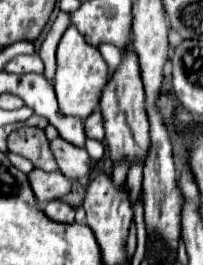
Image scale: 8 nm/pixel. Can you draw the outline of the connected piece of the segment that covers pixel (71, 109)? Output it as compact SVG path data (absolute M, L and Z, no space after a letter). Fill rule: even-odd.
M69 25L69 29L63 33L59 47L57 47L57 75L55 75L55 93L59 99L59 109L65 115L87 119L93 109L99 105L101 91L107 83L107 63L103 61L101 53L87 45L83 35L77 31L75 25Z

